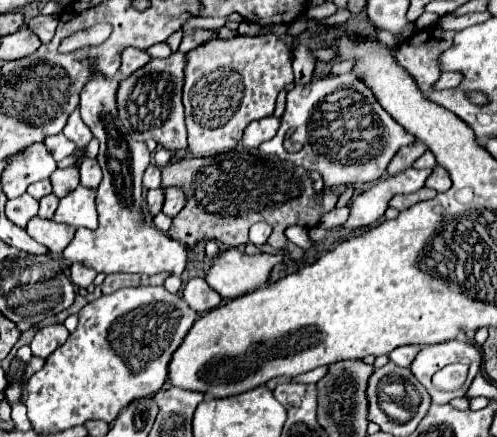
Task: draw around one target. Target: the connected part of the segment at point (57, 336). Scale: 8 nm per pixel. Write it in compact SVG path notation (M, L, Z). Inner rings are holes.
M51 324L51 326L45 326L41 330L37 330L37 334L33 336L31 340L31 350L33 350L33 356L41 356L41 358L47 358L53 348L59 348L59 344L63 344L67 340L69 332L63 324Z

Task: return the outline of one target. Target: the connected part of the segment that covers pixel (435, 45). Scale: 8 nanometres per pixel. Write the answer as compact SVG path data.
M435 24L425 32L417 30L395 48L397 62L417 80L417 86L423 92L427 92L441 76L437 56L453 44L453 36L453 30L443 30L439 24Z

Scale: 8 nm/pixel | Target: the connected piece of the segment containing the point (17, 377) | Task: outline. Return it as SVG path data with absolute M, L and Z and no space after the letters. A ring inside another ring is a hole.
M17 356L11 360L9 364L9 372L7 372L7 380L11 384L17 384L21 382L21 402L25 402L25 394L27 394L27 380L25 380L25 368L27 368L27 362L19 360Z

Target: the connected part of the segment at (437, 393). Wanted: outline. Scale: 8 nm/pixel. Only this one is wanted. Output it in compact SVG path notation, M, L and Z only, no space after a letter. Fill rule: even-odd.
M461 340L443 342L443 344L435 344L435 346L425 346L417 354L417 358L409 366L409 370L429 390L429 394L433 398L433 404L447 404L455 396L465 396L469 384L463 384L463 388L459 388L455 392L441 392L441 390L433 388L431 378L445 364L461 362L461 360L469 362L469 366L471 366L471 380L473 380L475 374L479 372L479 366L481 366L481 354L479 354L479 350L473 344L461 342Z

